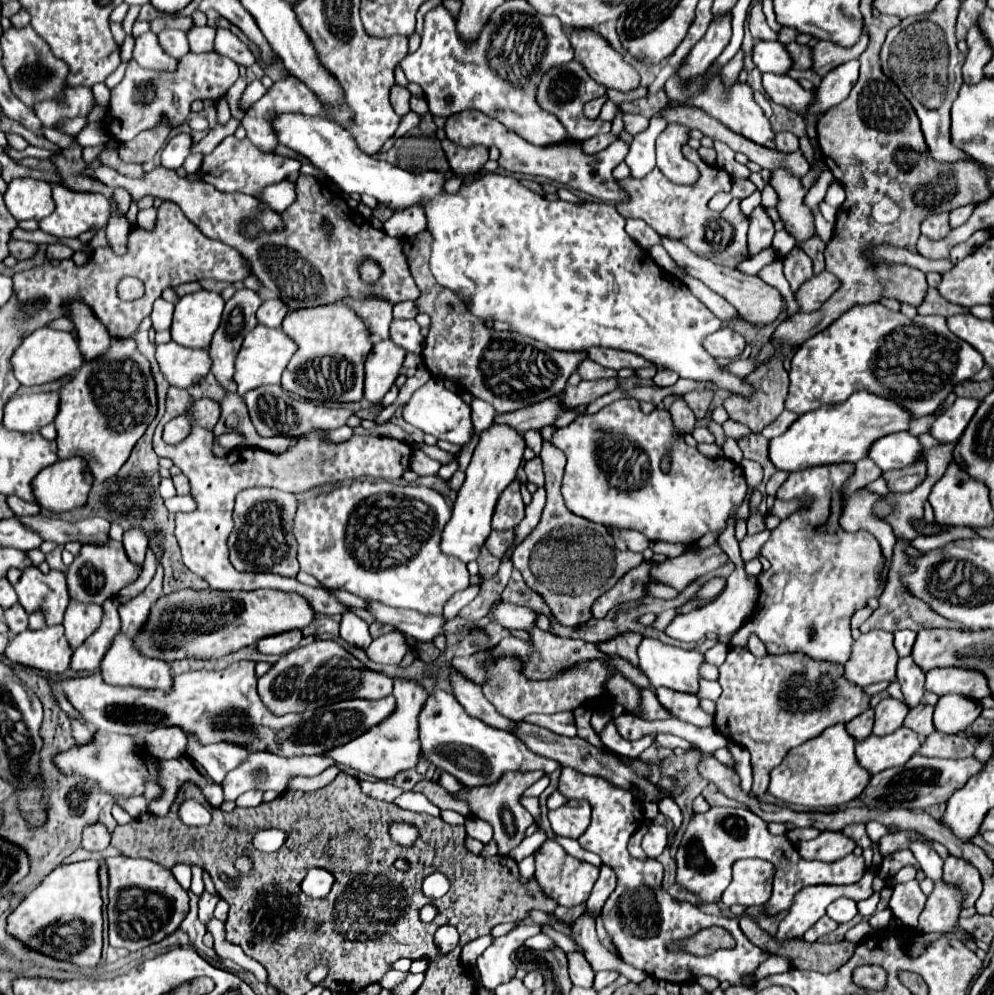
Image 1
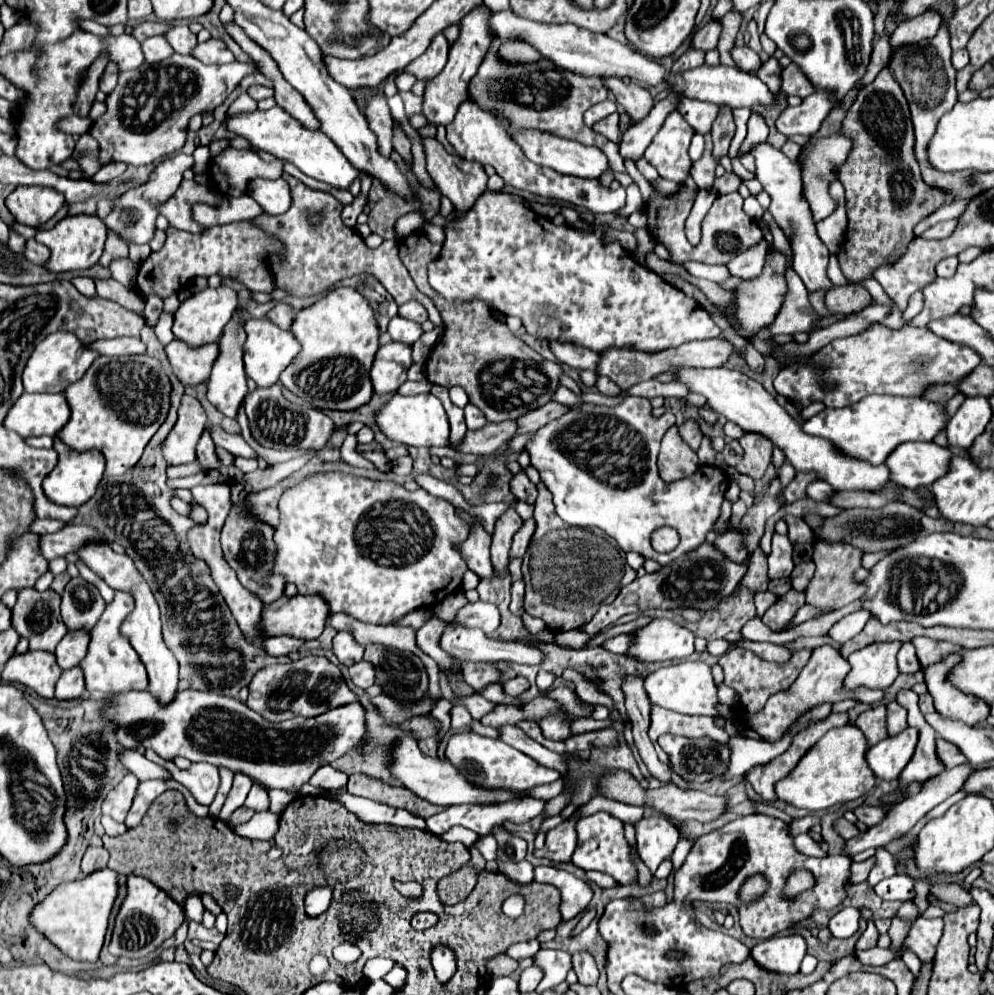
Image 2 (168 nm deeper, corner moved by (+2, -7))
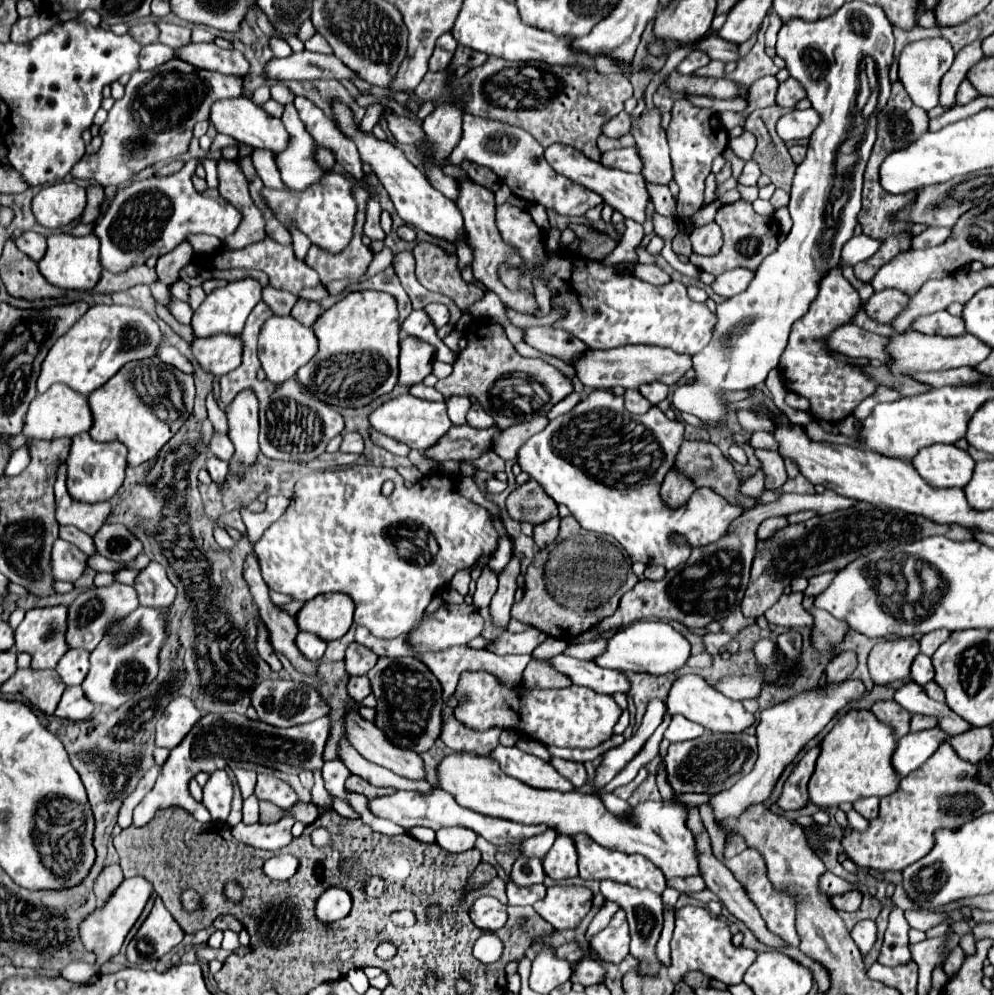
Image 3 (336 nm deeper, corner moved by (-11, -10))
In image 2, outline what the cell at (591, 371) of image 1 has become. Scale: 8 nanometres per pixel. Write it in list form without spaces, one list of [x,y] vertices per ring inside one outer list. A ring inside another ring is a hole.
[[[598,378],[596,388],[598,388],[602,394],[606,394],[606,396],[624,396],[624,392],[618,390],[618,386],[616,386],[614,382],[610,382],[608,378]]]

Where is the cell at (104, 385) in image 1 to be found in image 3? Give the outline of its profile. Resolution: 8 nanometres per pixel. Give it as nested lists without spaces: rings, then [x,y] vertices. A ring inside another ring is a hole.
[[[141,359],[123,365],[105,385],[89,395],[93,441],[119,441],[127,447],[127,465],[137,467],[155,453],[181,429],[193,411],[195,385],[193,375],[183,373],[159,359]]]

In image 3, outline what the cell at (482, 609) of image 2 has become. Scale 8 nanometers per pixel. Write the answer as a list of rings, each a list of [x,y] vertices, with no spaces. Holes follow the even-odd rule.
[[[445,605],[431,617],[423,615],[423,621],[417,629],[411,631],[409,643],[417,651],[427,647],[439,651],[451,645],[465,645],[471,639],[479,637],[483,631],[483,617],[473,605]]]

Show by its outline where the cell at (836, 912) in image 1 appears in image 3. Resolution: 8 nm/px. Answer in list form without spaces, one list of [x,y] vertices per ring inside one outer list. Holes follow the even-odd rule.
[[[871,919],[859,921],[859,923],[851,929],[851,937],[853,937],[853,941],[857,943],[859,951],[865,955],[865,953],[871,949],[871,945],[875,943],[875,939],[877,939],[875,921],[871,921]]]

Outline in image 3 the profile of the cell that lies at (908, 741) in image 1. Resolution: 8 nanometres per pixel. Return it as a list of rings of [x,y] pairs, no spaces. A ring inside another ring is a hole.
[[[933,727],[933,729],[925,729],[925,731],[917,731],[917,733],[907,733],[905,737],[901,737],[897,741],[897,749],[893,753],[893,767],[895,771],[905,777],[911,771],[919,769],[939,747],[939,743],[945,739],[947,735]]]

